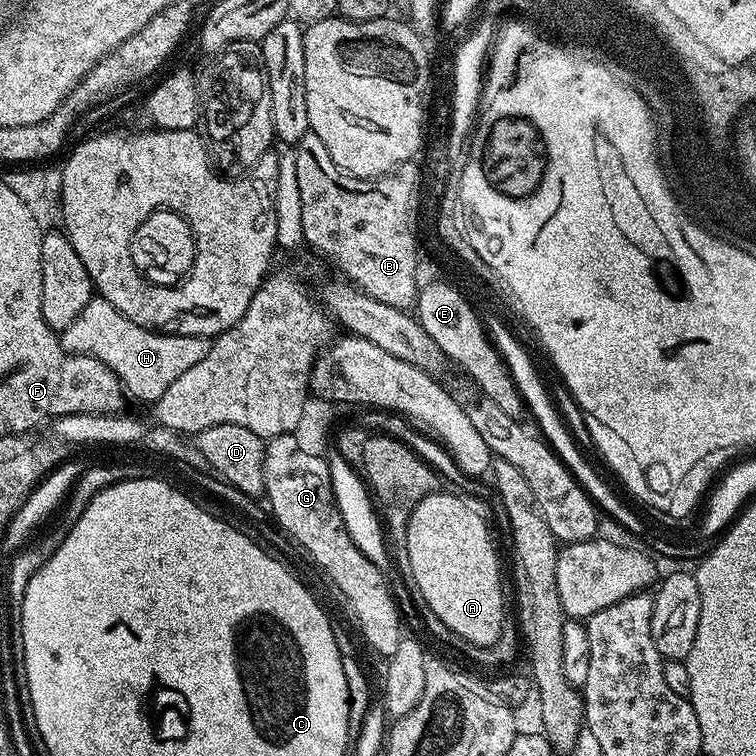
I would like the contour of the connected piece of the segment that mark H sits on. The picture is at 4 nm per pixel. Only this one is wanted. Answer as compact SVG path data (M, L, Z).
M98 294L86 302L86 310L82 310L82 314L78 314L78 318L74 318L74 322L59 333L59 337L60 345L66 351L93 356L114 370L129 397L137 396L149 402L162 398L166 388L176 378L182 377L186 370L202 361L210 345L203 336L170 336L138 326L138 322L130 322L126 314L118 314L118 310L114 310L114 306Z

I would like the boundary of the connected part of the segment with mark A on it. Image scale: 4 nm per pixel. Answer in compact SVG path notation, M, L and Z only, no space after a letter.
M441 490L432 492L410 514L408 533L406 534L406 550L410 558L411 583L416 583L416 592L446 622L453 637L464 639L465 645L477 644L486 647L499 637L502 630L503 618L506 613L506 603L503 600L500 577L500 560L496 557L496 548L492 545L492 536L484 525L484 520L471 508L467 499L453 494L451 491Z

